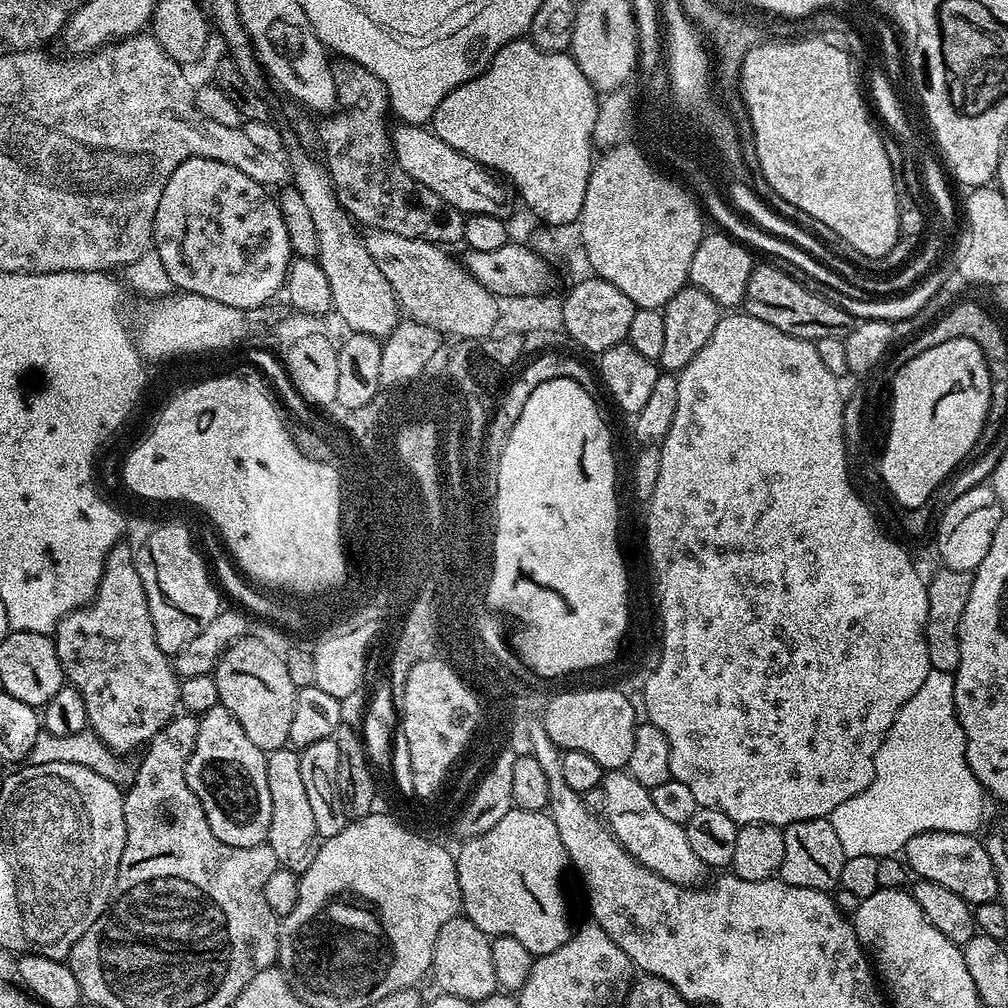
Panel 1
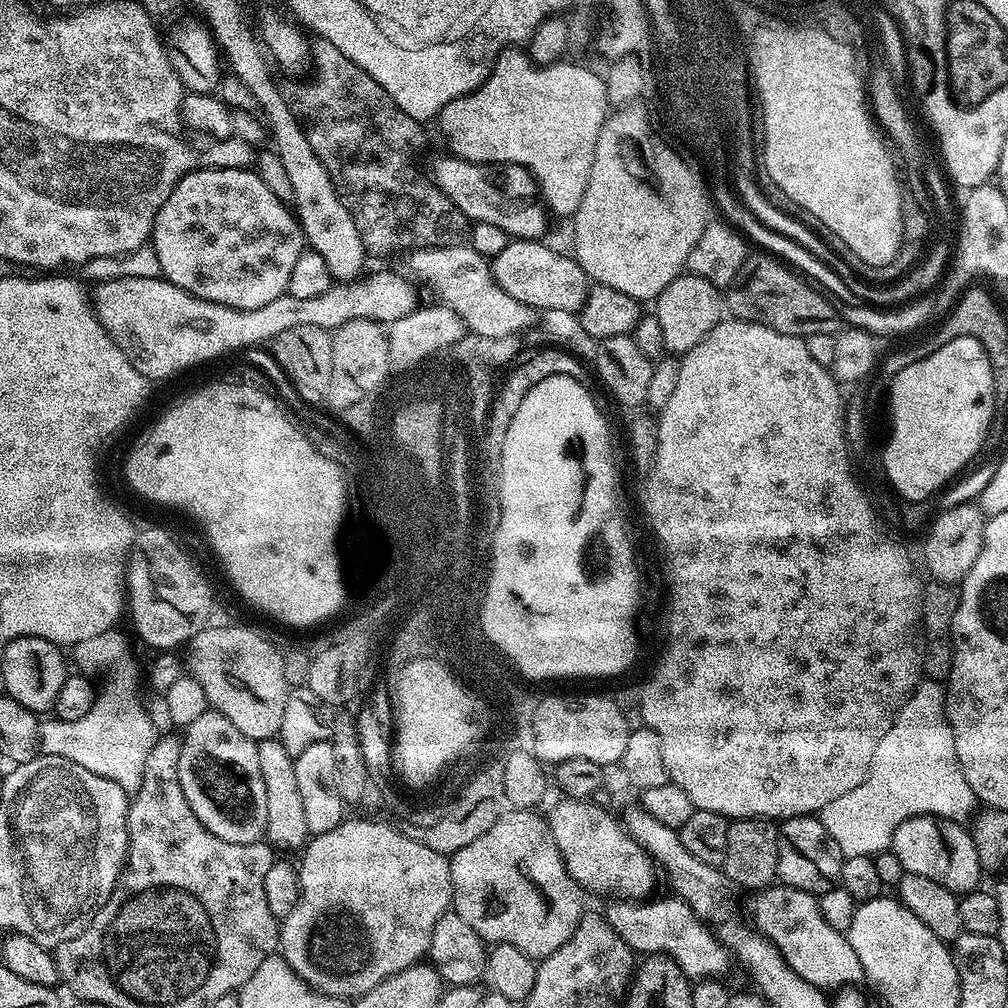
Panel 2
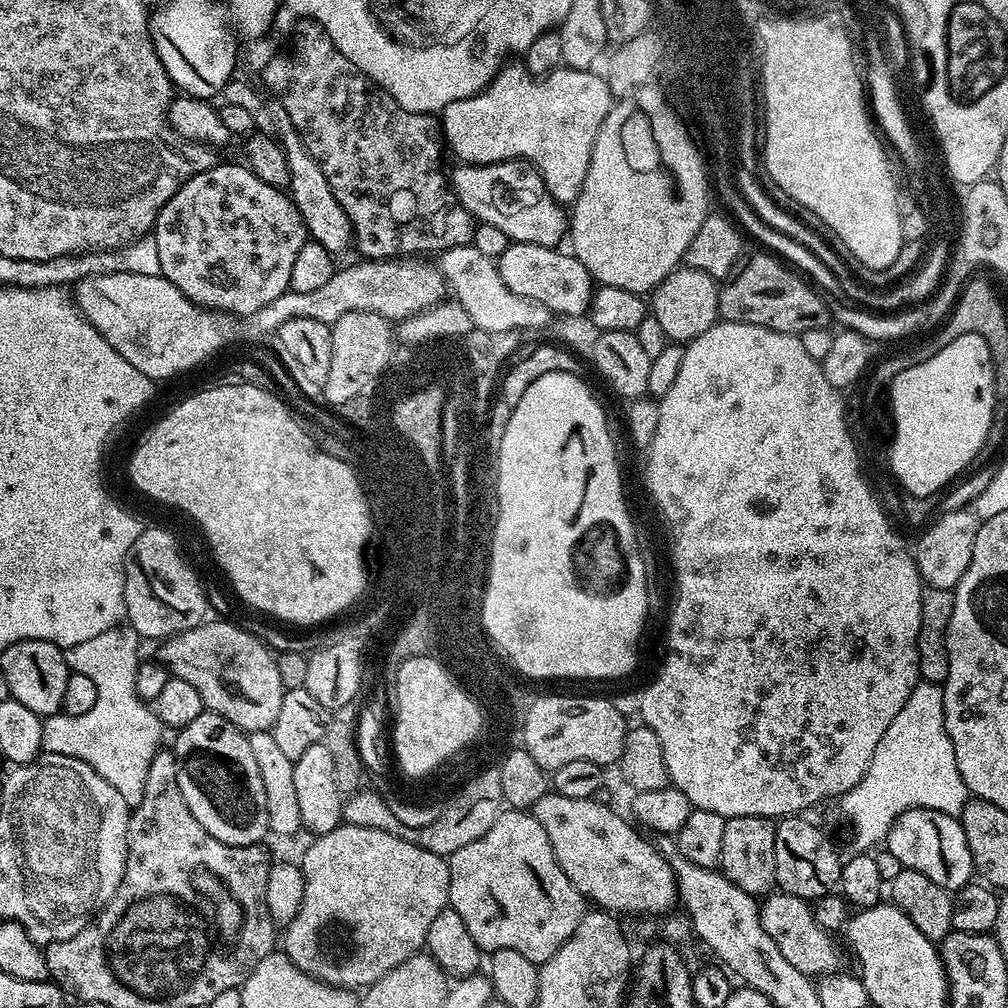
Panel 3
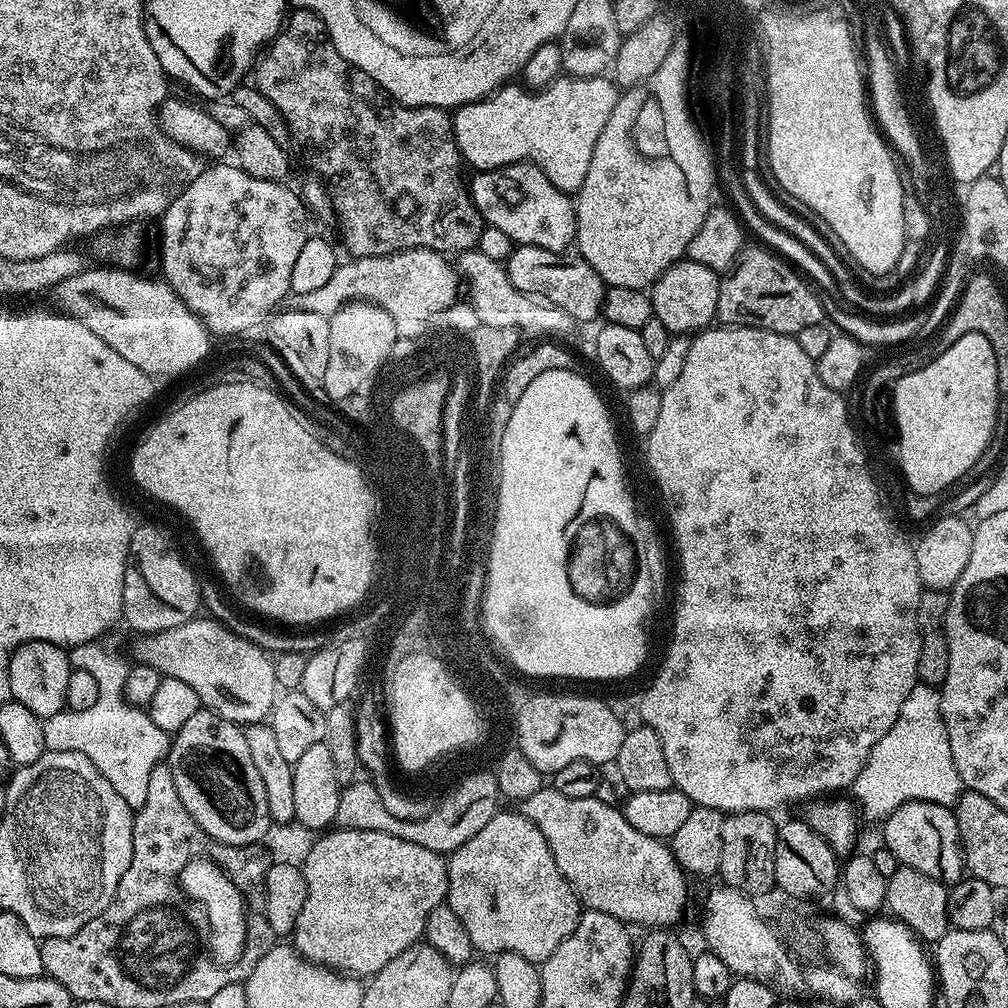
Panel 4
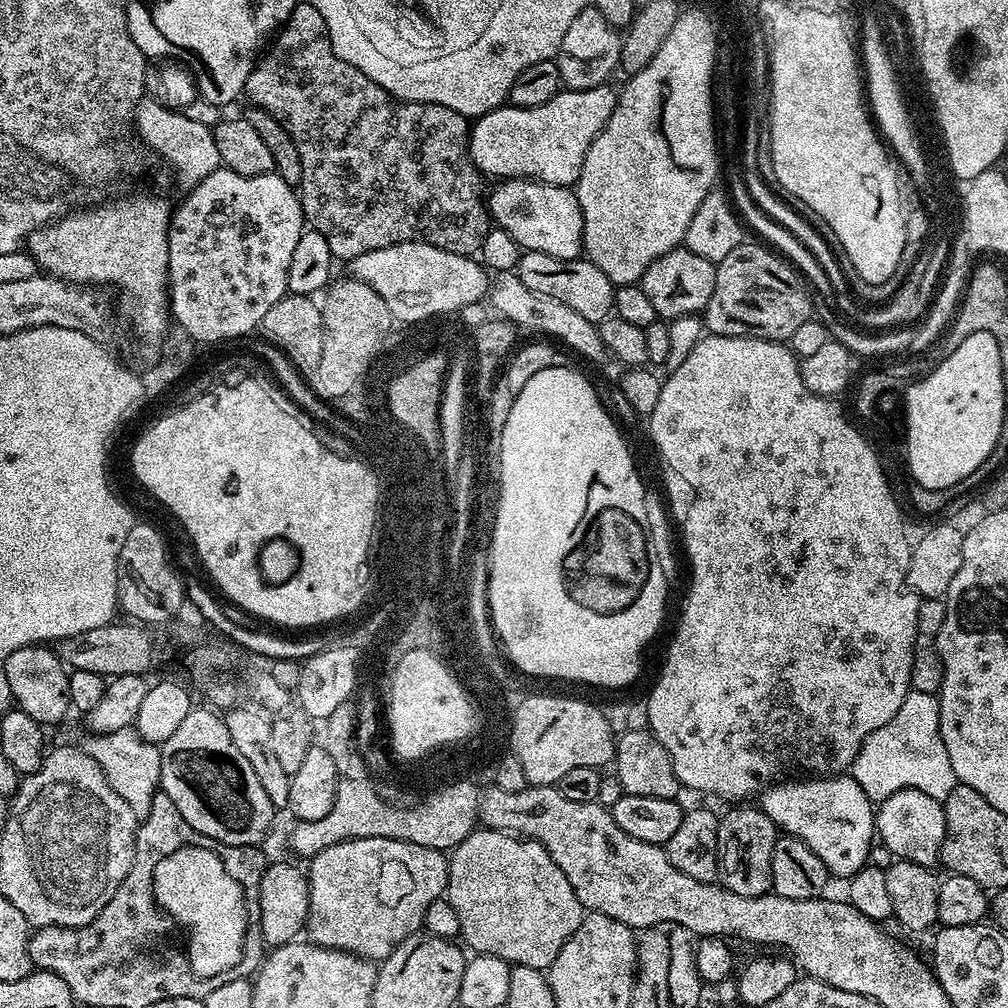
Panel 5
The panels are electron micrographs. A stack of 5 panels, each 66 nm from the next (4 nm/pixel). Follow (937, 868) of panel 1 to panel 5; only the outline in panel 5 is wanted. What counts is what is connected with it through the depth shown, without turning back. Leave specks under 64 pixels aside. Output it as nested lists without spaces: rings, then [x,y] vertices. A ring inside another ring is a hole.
[[[907,788],[890,794],[890,798],[879,801],[874,812],[876,818],[875,835],[879,843],[896,855],[897,860],[909,860],[930,869],[937,867],[940,847],[946,834],[946,818],[943,803],[922,790]]]

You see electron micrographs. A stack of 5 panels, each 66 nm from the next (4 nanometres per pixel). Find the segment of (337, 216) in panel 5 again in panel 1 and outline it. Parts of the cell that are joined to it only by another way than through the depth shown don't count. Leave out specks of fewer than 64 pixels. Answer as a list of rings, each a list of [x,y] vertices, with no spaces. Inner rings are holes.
[[[343,58],[335,61],[332,73],[336,87],[336,109],[327,117],[328,120],[318,128],[318,144],[324,147],[323,159],[333,186],[336,188],[336,197],[344,211],[357,225],[365,229],[390,234],[402,234],[406,238],[415,240],[431,240],[441,246],[460,244],[464,238],[465,213],[459,212],[454,206],[445,204],[434,190],[426,190],[422,182],[414,182],[396,165],[396,157],[392,155],[392,138],[389,129],[384,129],[384,119],[390,116],[386,86],[366,66],[358,66],[358,62]]]

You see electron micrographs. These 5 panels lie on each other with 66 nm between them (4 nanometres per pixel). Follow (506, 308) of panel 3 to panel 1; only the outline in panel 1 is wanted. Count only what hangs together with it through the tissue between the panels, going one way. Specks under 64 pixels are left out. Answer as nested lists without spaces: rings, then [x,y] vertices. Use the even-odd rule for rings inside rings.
[[[369,231],[364,236],[370,258],[390,282],[396,303],[411,319],[428,324],[448,336],[462,339],[493,335],[497,314],[497,297],[468,273],[459,259],[447,256],[441,245],[431,240],[415,240],[402,234]]]

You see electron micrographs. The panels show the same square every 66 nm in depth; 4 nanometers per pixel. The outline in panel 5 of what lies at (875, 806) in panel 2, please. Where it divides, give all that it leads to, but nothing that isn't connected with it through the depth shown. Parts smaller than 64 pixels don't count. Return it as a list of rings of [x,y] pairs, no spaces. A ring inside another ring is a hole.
[[[910,691],[890,722],[878,726],[878,730],[874,730],[870,738],[866,738],[866,742],[854,758],[850,775],[858,782],[858,786],[862,786],[866,798],[873,802],[890,798],[890,794],[907,788],[922,790],[922,794],[930,794],[930,798],[941,802],[948,797],[955,790],[958,781],[954,774],[954,766],[950,766],[950,754],[946,754],[946,746],[942,742],[939,699],[930,694]]]

